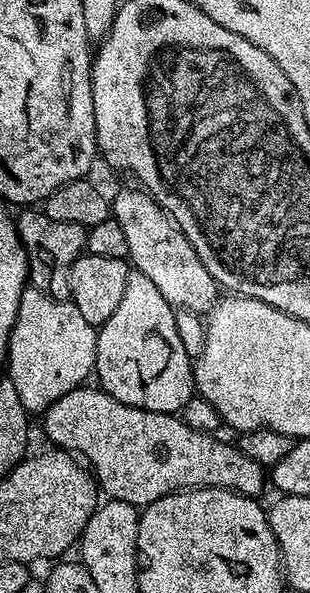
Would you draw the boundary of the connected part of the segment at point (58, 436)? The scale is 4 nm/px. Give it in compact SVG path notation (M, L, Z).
M84 385L81 387L74 387L69 393L65 393L63 397L57 401L53 401L53 405L49 405L47 410L42 412L41 419L43 419L44 433L55 442L52 444L54 444L56 448L62 449L68 453L78 453L82 456L86 466L93 472L95 482L100 492L102 492L107 499L125 501L129 505L142 509L150 505L153 501L170 495L172 491L190 491L196 487L223 487L226 491L235 491L239 495L249 495L252 497L262 496L263 479L265 483L264 467L257 461L253 461L253 457L245 457L245 453L241 453L241 449L234 442L226 443L225 440L218 439L220 436L215 433L189 429L189 425L184 423L178 414L172 413L166 415L165 413L157 413L156 411L137 409L133 405L125 405L121 401L114 399L109 392L100 389L98 386Z

